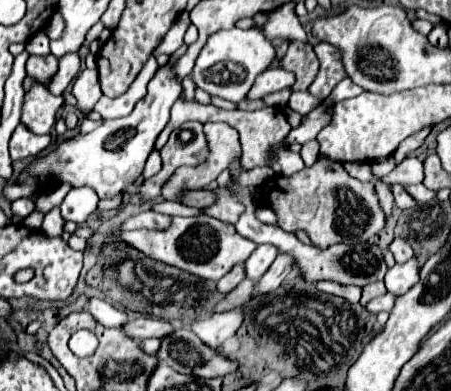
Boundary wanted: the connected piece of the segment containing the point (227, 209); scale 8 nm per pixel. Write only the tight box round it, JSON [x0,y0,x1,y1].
[205,188,243,222]

